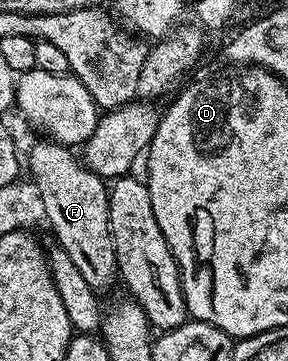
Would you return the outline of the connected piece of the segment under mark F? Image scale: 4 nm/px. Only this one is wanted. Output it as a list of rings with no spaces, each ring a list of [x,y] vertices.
[[[40,140],[29,150],[29,170],[43,196],[44,221],[53,229],[56,245],[71,256],[90,287],[101,292],[118,277],[115,244],[109,227],[109,191],[106,179],[85,167],[72,149],[52,140]]]

